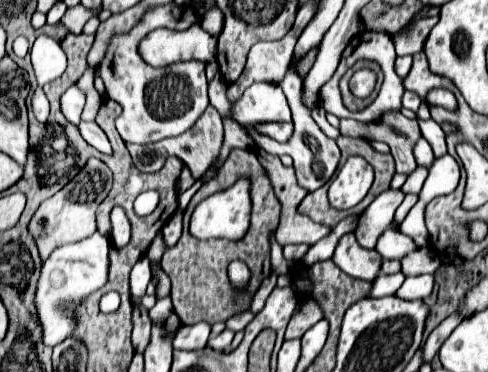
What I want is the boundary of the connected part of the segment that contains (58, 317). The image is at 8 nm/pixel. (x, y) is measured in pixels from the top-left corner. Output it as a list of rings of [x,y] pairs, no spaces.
[[[95,232],[93,236],[65,244],[61,248],[55,248],[47,260],[43,260],[41,276],[35,290],[35,308],[37,308],[37,320],[43,330],[43,344],[55,346],[61,340],[65,340],[71,330],[75,328],[75,320],[71,314],[63,312],[59,304],[71,302],[77,304],[83,298],[87,298],[91,292],[99,290],[107,282],[107,270],[109,270],[109,240]]]

